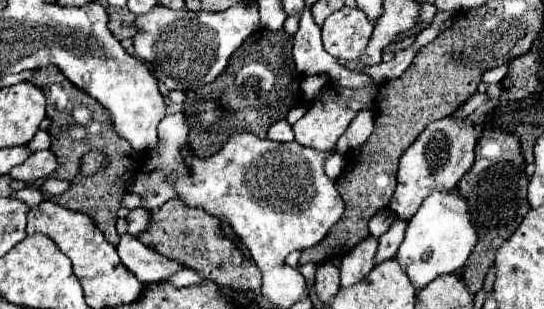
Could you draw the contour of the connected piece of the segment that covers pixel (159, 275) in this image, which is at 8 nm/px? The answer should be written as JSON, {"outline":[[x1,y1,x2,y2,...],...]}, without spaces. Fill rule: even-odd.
{"outline":[[125,233,121,235,121,241,117,245,121,263,141,281,141,283,155,283,163,281,175,271,183,267,183,263,169,261,167,257,159,255,151,247,143,245,137,237]]}

